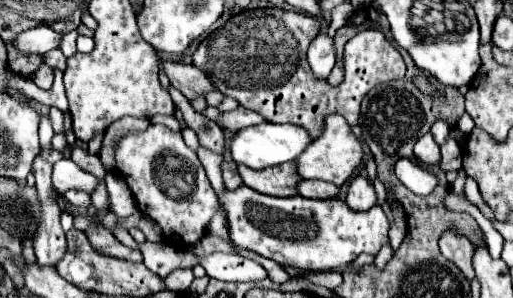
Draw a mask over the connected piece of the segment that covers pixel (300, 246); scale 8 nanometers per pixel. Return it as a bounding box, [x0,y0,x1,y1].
[220,185,390,271]

